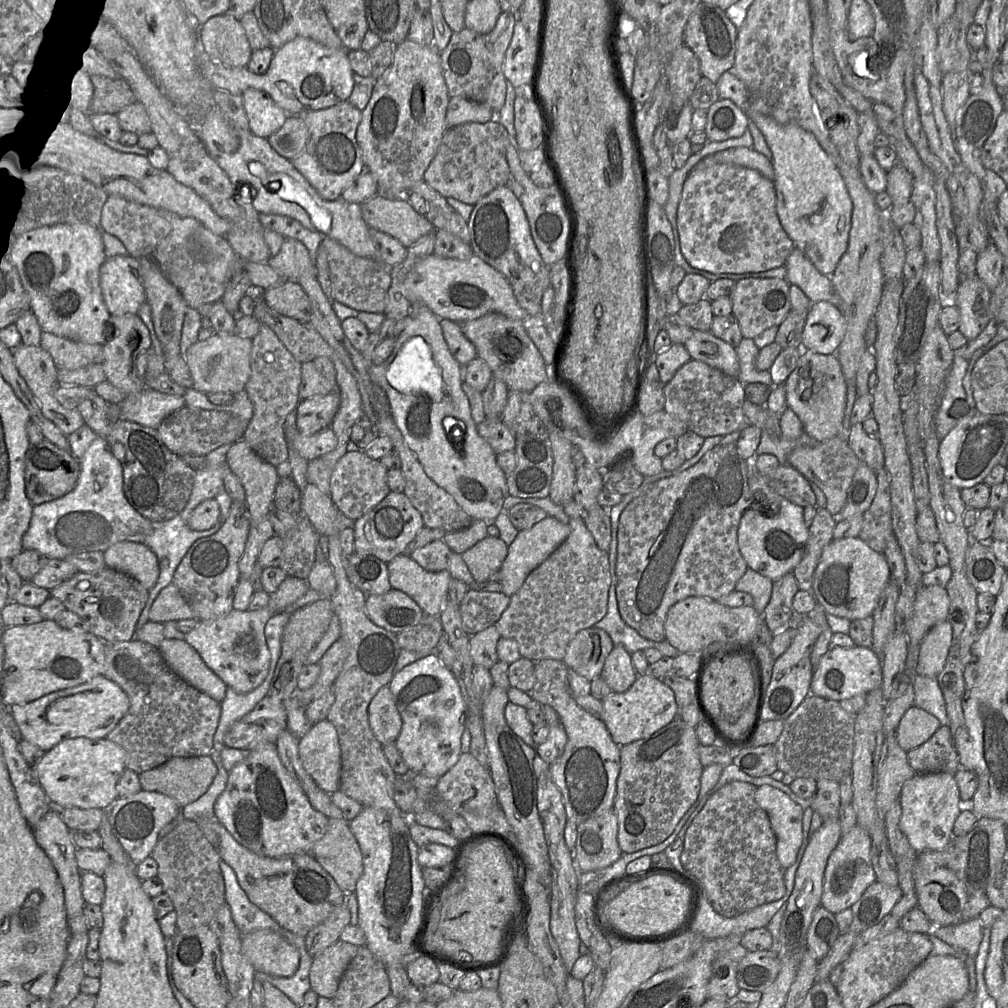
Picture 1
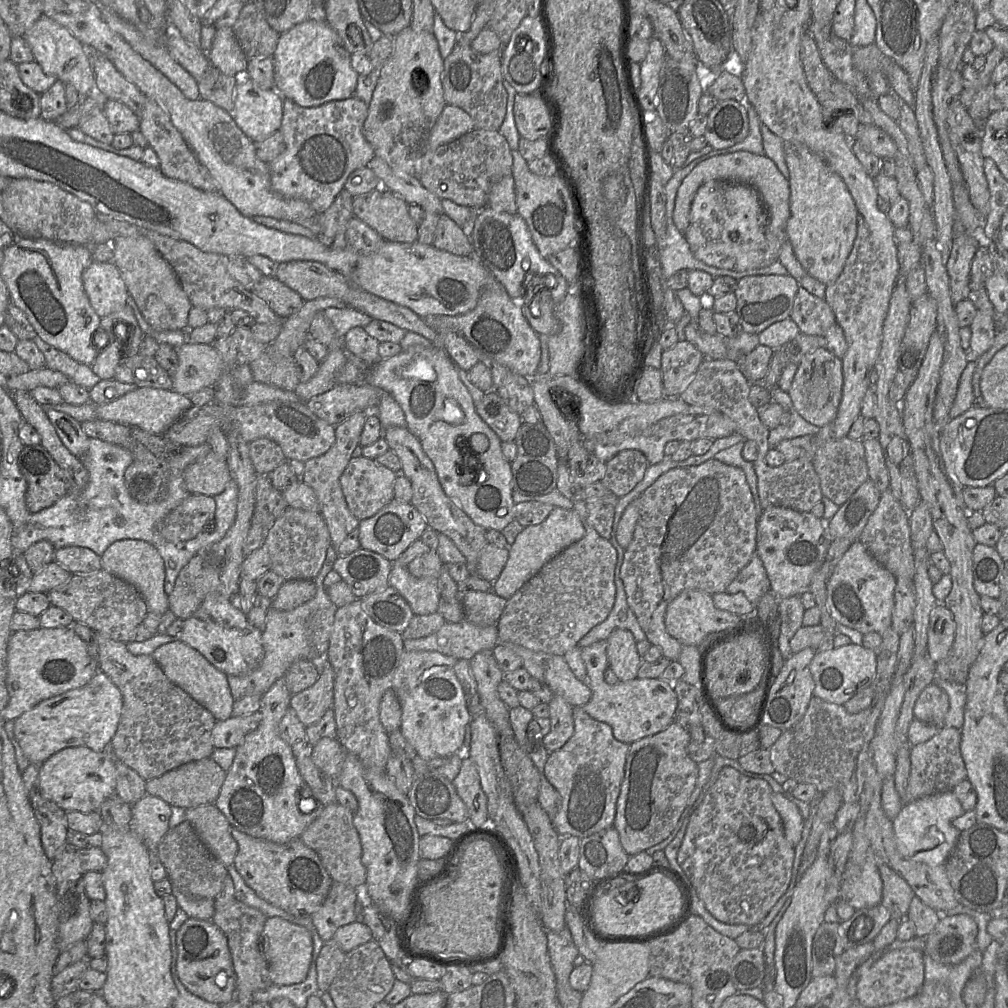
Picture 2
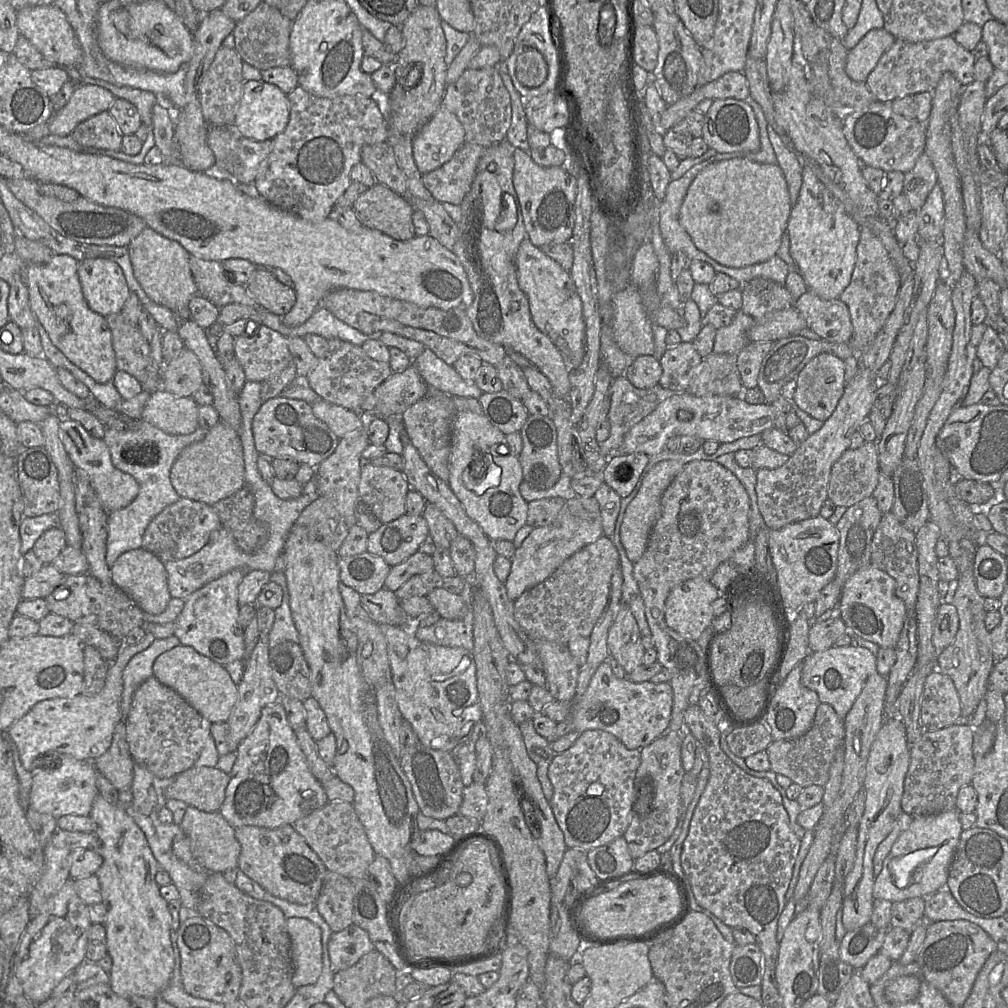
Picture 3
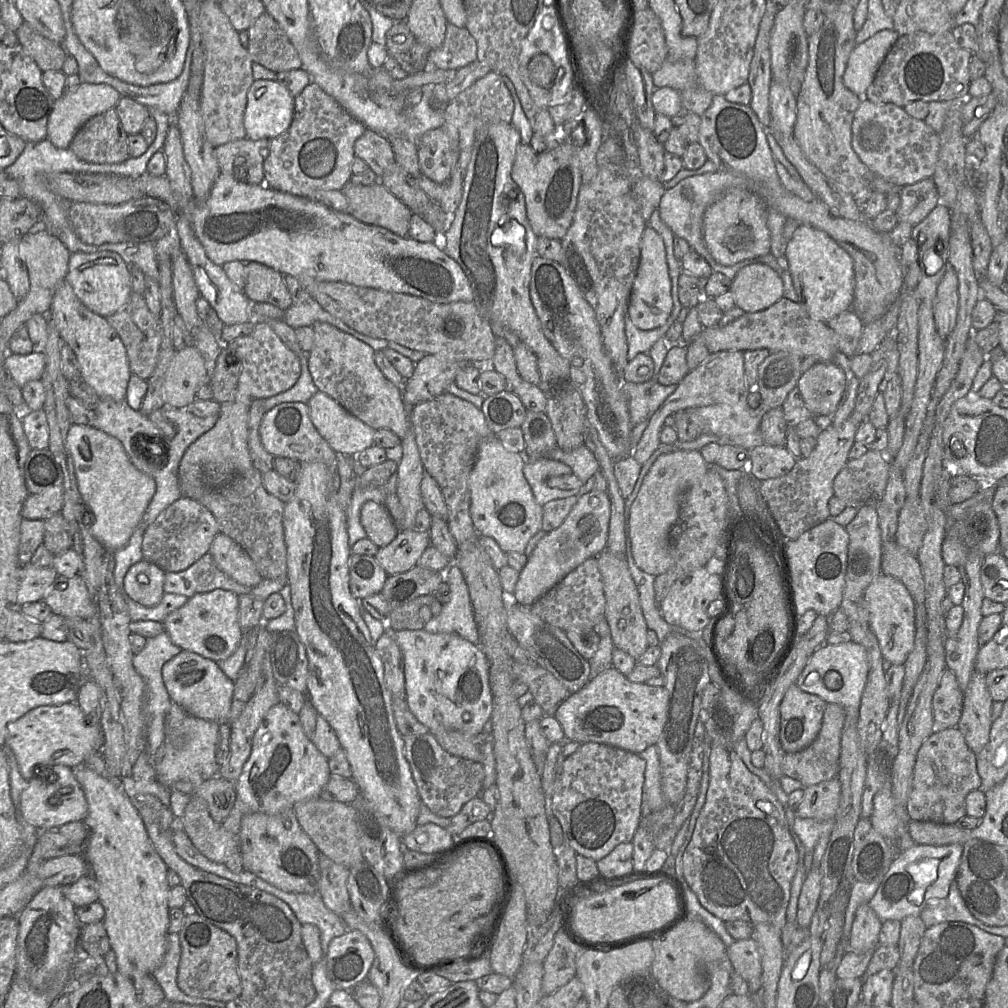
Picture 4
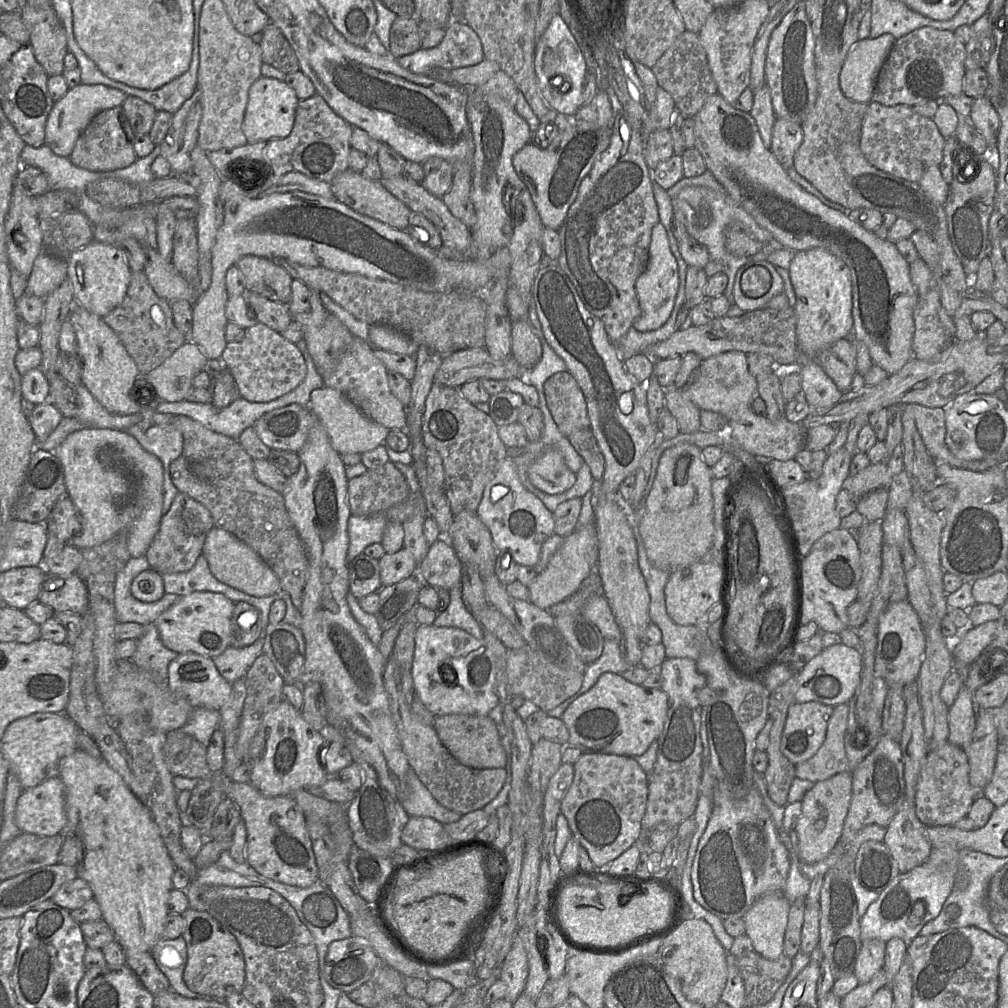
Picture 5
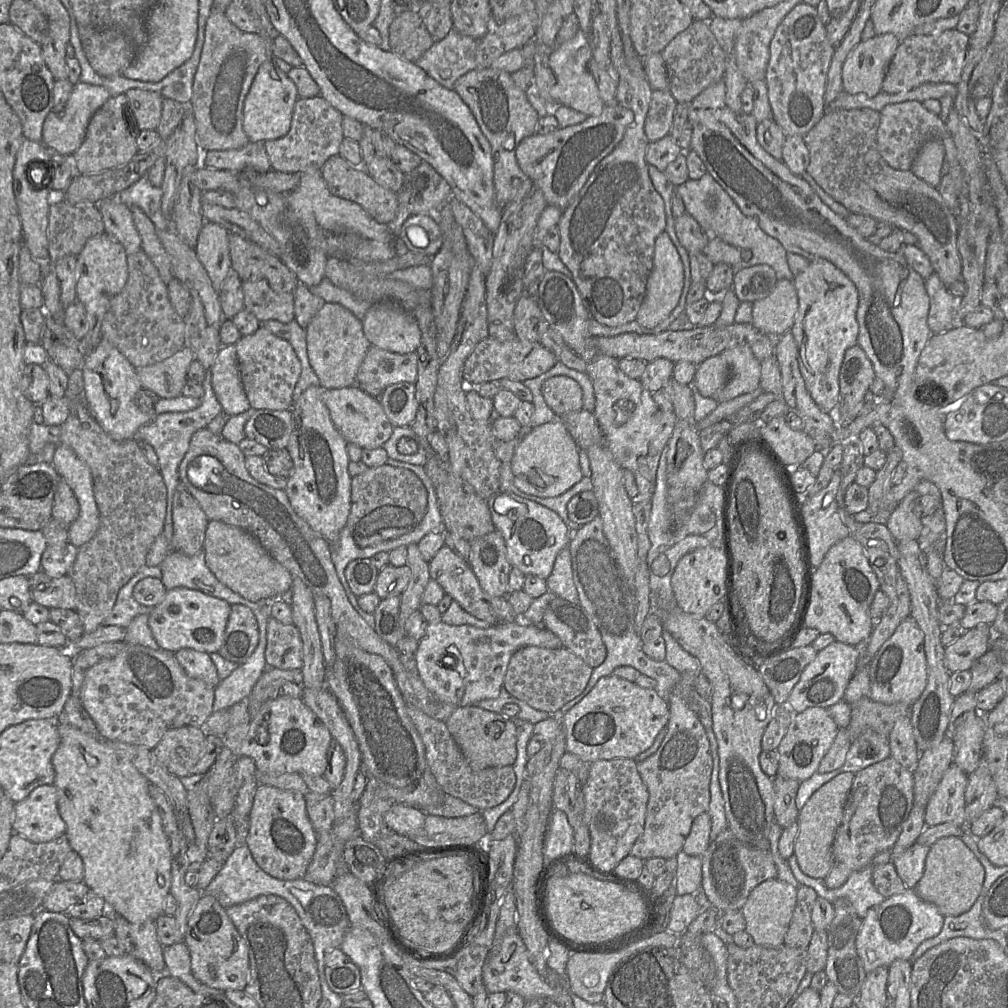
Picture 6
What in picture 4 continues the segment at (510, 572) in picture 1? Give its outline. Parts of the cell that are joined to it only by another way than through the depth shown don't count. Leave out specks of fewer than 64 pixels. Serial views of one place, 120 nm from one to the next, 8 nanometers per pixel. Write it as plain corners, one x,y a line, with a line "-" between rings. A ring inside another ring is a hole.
593,489
578,499
564,522
557,529
548,532
539,541
529,556
526,566
519,572
519,579
513,595
520,605
531,606
579,565
589,558
598,557
607,548
610,507
611,502
608,493

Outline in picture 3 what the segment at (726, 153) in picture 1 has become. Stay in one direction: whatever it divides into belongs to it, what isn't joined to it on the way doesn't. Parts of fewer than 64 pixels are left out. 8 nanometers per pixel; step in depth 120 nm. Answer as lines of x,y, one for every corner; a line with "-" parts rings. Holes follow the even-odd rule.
732,158
709,164
695,177
681,205
679,222
699,250
724,266
739,268
776,255
792,207
778,164

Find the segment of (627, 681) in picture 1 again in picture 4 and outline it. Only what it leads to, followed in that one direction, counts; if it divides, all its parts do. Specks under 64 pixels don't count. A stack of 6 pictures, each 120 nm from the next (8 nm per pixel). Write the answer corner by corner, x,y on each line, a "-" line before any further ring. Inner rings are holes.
606,548
598,555
598,567
604,584
605,618
611,630
613,645
639,660
649,647
648,627
642,612
638,588
629,571
627,560
617,558

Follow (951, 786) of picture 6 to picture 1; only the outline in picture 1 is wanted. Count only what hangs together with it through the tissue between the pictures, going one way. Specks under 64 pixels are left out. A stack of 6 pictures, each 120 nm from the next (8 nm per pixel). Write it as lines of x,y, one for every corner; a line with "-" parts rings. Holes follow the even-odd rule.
941,725
927,741
907,753
910,767
918,774
955,774
961,767
949,726

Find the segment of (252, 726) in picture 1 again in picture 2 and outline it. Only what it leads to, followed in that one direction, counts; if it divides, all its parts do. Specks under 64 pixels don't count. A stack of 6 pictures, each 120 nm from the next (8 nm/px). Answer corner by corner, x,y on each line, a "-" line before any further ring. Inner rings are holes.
260,710
246,716
232,715
226,720
216,721
212,729
215,748
232,748
241,744
244,738
254,731
262,720

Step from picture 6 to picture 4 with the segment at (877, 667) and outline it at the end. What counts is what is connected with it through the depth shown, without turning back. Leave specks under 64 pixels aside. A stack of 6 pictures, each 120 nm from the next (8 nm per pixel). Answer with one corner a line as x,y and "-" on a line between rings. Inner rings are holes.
880,573
865,591
869,625
886,664
904,665
915,642
915,604
906,587
896,578

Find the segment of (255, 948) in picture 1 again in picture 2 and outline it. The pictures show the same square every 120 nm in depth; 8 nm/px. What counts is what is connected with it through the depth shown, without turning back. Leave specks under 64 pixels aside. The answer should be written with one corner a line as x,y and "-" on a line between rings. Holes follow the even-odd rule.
278,917
267,918
261,935
261,949
273,984
292,985
306,979
313,951
312,937
307,929

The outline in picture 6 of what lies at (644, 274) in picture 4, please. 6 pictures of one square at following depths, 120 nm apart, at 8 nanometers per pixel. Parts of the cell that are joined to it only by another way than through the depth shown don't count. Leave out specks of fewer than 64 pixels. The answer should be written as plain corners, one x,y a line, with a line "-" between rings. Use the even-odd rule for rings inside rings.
663,231
656,239
653,267
648,276
646,291
637,314
637,322
646,328
654,328
673,311
679,302
684,285
684,267
680,255
668,233

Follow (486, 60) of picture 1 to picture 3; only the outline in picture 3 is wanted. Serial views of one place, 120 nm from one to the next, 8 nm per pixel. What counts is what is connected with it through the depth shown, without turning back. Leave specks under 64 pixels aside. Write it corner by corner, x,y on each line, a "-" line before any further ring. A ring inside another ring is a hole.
499,67
467,68
452,84
446,86
442,109
454,113
465,130
465,142
489,147
506,138
511,124
510,94
502,82

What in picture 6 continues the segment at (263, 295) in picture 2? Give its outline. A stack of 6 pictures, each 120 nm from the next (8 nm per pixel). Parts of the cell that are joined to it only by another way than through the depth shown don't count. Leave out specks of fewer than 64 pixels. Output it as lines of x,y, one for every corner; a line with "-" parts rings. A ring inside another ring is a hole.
230,234
230,257
232,270
242,281
265,280
276,293
293,295
300,283
279,257
236,234

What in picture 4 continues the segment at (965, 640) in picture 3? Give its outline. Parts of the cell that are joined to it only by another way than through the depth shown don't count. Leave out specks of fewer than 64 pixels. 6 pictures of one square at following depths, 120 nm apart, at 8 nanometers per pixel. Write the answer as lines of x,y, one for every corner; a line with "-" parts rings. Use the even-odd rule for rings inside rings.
973,671
963,691
962,716
958,728
969,748
977,755
988,743
993,700
986,684
986,675

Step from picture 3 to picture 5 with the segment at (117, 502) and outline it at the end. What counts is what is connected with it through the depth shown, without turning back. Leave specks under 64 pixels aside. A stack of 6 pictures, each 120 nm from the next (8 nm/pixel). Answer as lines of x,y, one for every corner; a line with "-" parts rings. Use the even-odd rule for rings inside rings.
85,427
67,436
54,451
63,467
66,494
80,517
80,530
70,543
84,550
111,539
120,530
120,515
115,502
115,485
119,483
119,473
106,467
100,459
105,449
116,451
132,470
132,497
140,505
140,514
129,527
127,546
132,557
140,557
145,555
160,528
163,516
163,465
124,431

